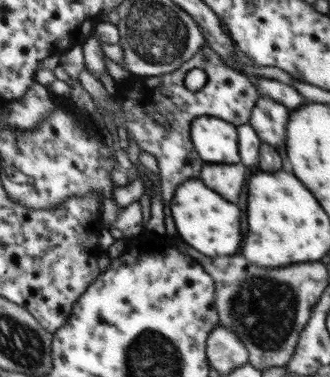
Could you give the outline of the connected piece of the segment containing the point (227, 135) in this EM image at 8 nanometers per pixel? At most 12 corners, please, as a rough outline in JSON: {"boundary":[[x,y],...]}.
{"boundary":[[203,115],[190,136],[203,161],[239,163],[237,128]]}

